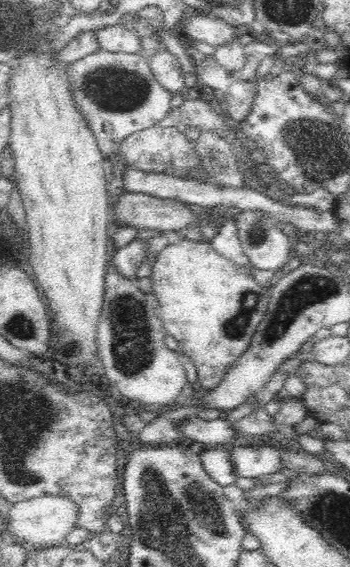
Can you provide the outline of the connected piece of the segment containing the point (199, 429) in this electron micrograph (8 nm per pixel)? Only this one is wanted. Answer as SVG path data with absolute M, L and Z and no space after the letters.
M197 417L185 419L177 428L181 437L193 440L198 448L206 445L220 447L220 444L228 444L239 435L232 419L204 420Z

